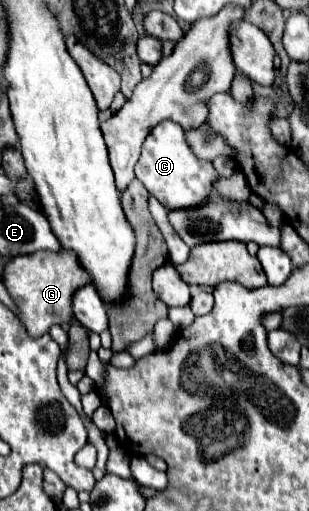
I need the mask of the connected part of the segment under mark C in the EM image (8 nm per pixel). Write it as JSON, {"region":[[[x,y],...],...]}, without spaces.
{"region":[[[164,120],[154,126],[142,146],[142,156],[136,164],[136,178],[146,186],[146,190],[160,200],[166,210],[192,210],[202,206],[216,190],[212,182],[218,180],[218,174],[210,162],[198,160],[184,138],[180,124]]]}

